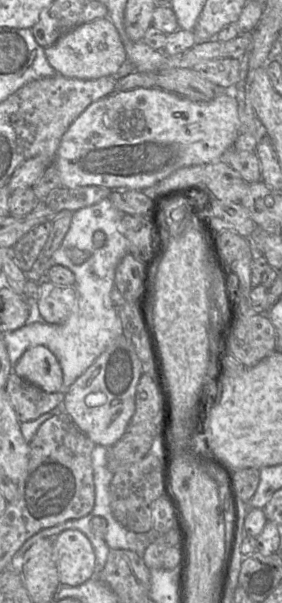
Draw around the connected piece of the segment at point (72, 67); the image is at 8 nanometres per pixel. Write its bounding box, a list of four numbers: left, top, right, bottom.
[45,17,128,80]

